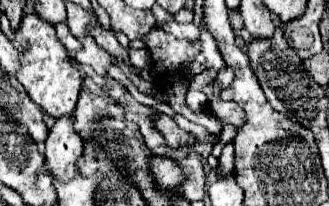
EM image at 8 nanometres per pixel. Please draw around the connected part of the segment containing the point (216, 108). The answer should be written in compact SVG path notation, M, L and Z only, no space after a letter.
M217 82L207 84L207 86L203 88L203 92L207 94L207 106L213 114L217 114L221 120L231 122L231 124L237 126L237 128L243 124L243 118L245 118L245 116L243 116L241 108L239 108L235 102L227 102L219 97L221 88L217 86Z

